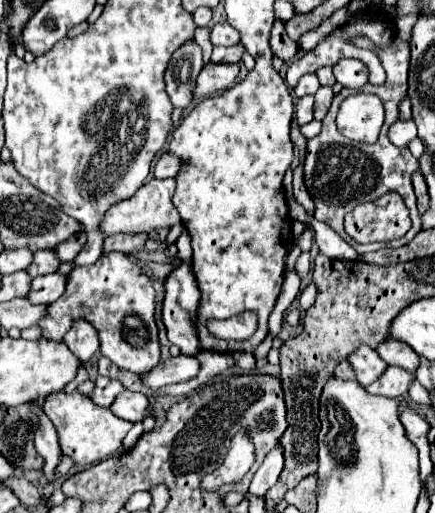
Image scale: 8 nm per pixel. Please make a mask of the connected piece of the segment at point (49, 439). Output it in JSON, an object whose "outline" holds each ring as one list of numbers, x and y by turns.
{"outline":[[41,415,41,423,39,423,39,429,35,433,35,447,37,447,37,453,45,461,43,473,45,473,47,483,53,483,55,481,55,469,57,469,63,455,61,455,61,447,57,443,55,427,47,415]]}

